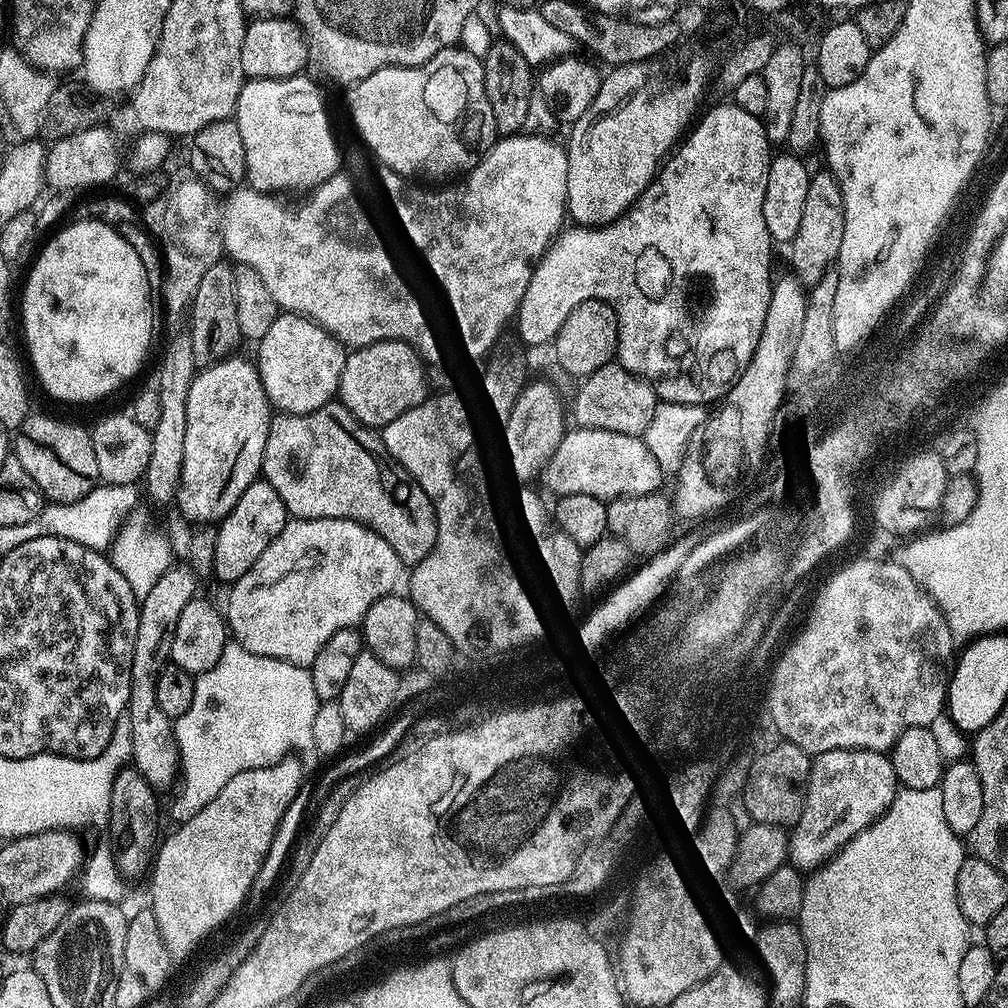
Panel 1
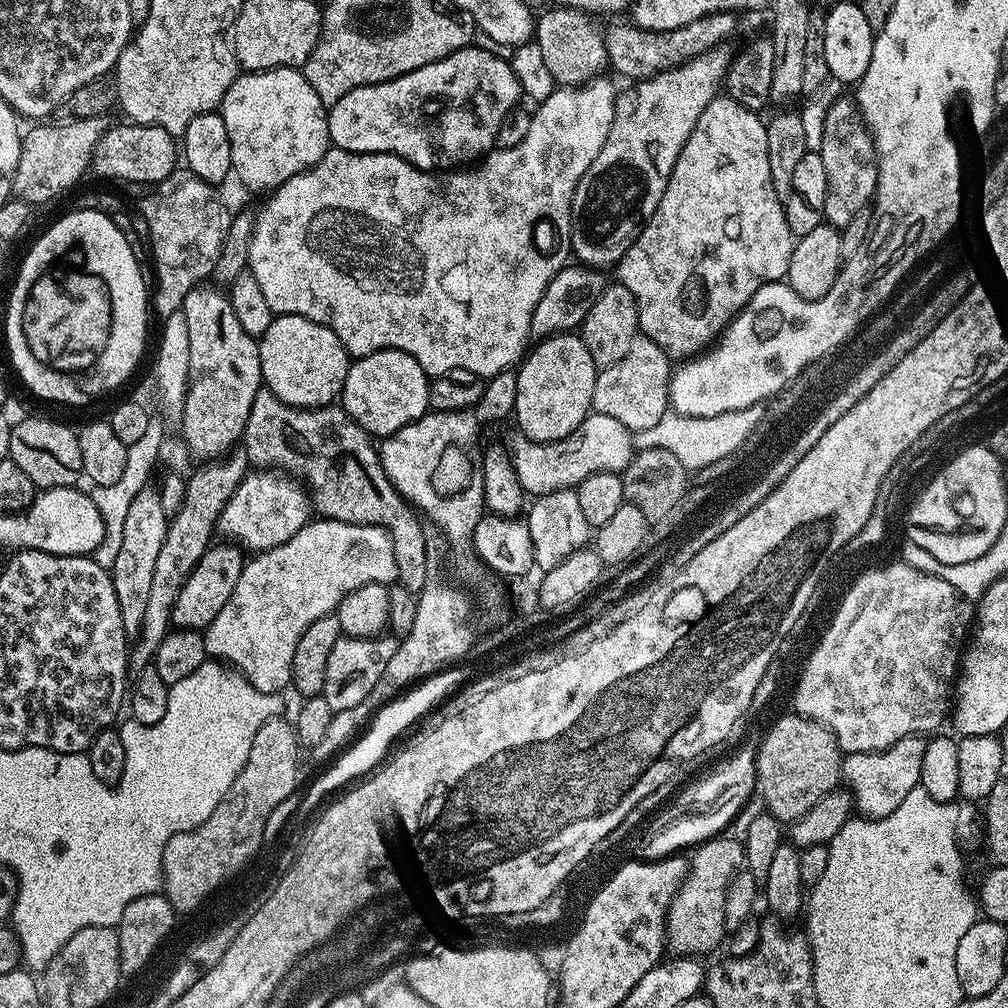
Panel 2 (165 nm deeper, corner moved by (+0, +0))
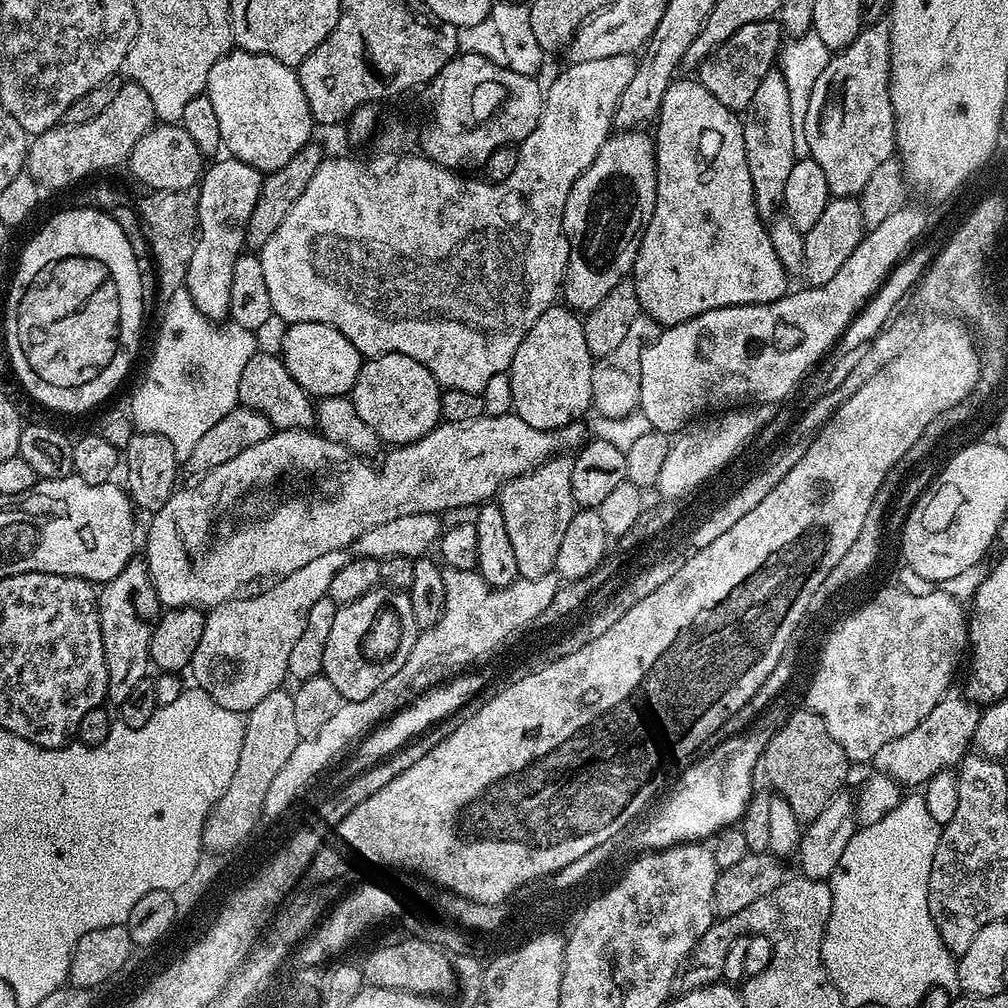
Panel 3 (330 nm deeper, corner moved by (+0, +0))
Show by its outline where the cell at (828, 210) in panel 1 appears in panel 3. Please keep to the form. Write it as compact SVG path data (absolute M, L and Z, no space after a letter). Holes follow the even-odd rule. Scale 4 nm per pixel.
M881 22L861 27L858 38L842 51L829 55L826 70L818 74L806 118L802 140L808 143L807 155L826 174L826 186L836 198L859 197L873 171L896 152L896 119L890 102L892 47L889 25Z

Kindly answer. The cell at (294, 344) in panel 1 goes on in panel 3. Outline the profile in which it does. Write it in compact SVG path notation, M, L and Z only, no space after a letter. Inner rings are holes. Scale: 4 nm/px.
M298 322L287 325L283 330L284 337L280 340L278 352L301 390L313 398L348 396L351 393L360 373L362 357L346 334L322 322Z

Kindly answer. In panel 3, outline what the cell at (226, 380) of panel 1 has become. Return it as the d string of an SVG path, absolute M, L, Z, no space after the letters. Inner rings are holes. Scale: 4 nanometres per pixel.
M231 158L223 159L212 162L217 164L209 163L198 181L198 235L192 246L183 283L184 289L193 299L194 306L206 319L213 322L224 322L229 319L230 277L234 274L234 262L238 262L238 258L245 251L244 232L248 229L254 202L258 202L258 194L264 181L261 172L251 168L246 162Z

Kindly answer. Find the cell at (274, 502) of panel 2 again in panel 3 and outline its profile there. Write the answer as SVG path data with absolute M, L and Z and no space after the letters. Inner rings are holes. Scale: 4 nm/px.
M515 414L504 416L482 415L476 420L470 421L447 421L436 425L432 431L426 433L420 440L415 440L412 444L401 444L393 447L392 452L380 464L380 469L376 469L372 462L365 457L357 456L355 452L349 452L345 444L330 442L326 437L320 435L316 430L301 430L298 428L286 428L273 431L266 442L258 442L258 446L250 446L242 450L230 462L222 462L214 470L210 470L206 475L199 477L189 488L177 487L172 497L160 510L151 517L152 525L148 528L148 541L143 541L142 559L148 565L148 573L154 582L154 590L158 594L161 605L165 609L173 608L199 608L201 610L211 610L224 604L227 600L235 600L245 591L247 584L252 584L255 580L267 581L269 578L279 578L290 574L294 570L302 570L306 562L314 562L314 558L322 558L322 554L331 552L343 552L351 549L356 540L366 530L374 530L374 526L382 526L382 522L390 522L390 518L402 518L406 514L418 514L419 512L435 512L445 514L451 508L468 508L479 506L491 501L499 493L500 487L522 474L526 474L531 468L538 467L551 456L563 453L565 450L579 450L588 443L590 433L584 422L568 424L564 428L558 428L555 432L543 432L534 426L529 426L527 422L522 422Z

